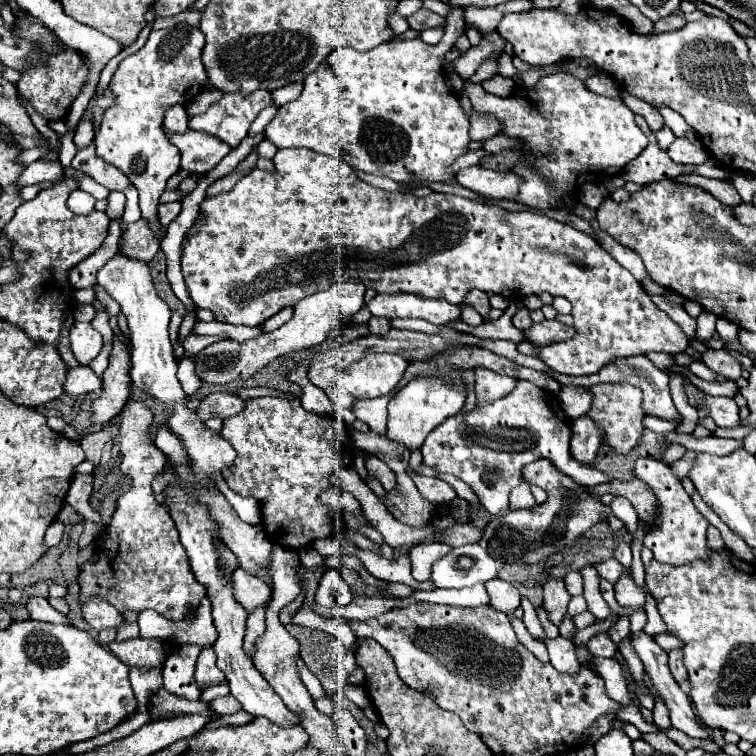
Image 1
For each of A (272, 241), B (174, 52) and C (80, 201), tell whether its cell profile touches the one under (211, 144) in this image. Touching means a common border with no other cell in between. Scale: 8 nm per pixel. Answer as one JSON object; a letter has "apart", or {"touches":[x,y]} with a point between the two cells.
{"A":"apart","B":{"touches":[175,145]},"C":"apart"}

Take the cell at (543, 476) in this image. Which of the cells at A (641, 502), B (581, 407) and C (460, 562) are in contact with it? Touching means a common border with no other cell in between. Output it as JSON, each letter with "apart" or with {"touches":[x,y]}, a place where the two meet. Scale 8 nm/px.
{"A":{"touches":[587,492]},"B":"apart","C":{"touches":[488,553]}}

